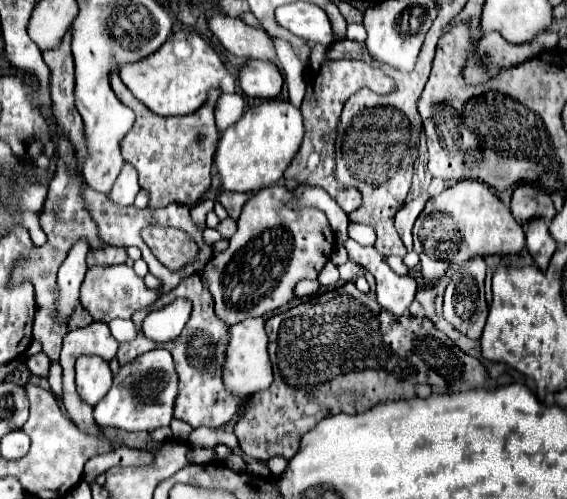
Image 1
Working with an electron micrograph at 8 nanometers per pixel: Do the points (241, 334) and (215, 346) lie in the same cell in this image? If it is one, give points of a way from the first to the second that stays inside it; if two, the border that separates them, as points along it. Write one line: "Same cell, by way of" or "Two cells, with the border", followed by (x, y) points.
Two cells, with the border (230, 327), (230, 342), (227, 348), (226, 362), (223, 366), (224, 383), (231, 392), (244, 398)

